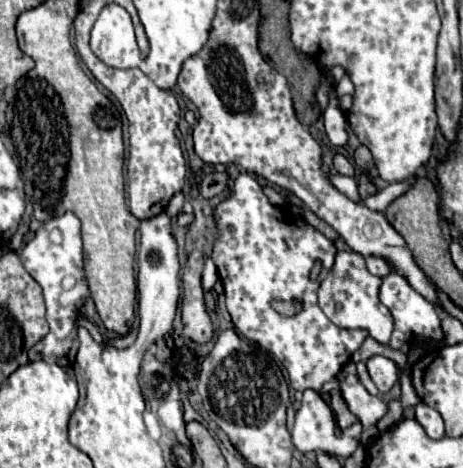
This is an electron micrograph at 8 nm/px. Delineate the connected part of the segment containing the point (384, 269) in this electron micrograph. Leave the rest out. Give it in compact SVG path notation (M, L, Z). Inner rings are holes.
M367 257L365 261L367 261L367 269L377 277L387 277L391 273L389 263L385 259L381 259L381 257Z

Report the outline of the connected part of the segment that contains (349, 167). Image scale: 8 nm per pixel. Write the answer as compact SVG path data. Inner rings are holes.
M335 155L333 159L333 166L337 170L338 173L345 176L354 176L355 175L355 167L350 162L349 159L345 159L343 155Z

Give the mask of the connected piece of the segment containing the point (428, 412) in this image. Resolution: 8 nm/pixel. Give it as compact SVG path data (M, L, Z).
M419 403L415 407L415 419L421 423L421 427L425 429L425 433L431 439L441 439L445 435L445 427L443 427L443 417L429 405Z

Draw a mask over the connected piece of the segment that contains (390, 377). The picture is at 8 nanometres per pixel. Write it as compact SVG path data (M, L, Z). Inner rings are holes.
M381 355L371 357L371 359L367 361L367 369L369 369L369 375L371 375L373 383L377 385L377 389L379 389L381 393L389 393L391 387L393 387L393 385L397 383L397 379L399 379L399 375L397 375L397 365L395 365L391 359L381 357Z

